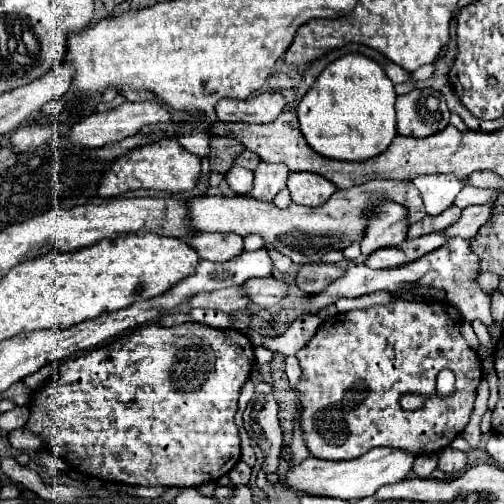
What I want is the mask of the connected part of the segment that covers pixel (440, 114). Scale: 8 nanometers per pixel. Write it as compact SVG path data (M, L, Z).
M414 88L396 98L398 134L426 138L448 126L450 108L442 92L432 88Z

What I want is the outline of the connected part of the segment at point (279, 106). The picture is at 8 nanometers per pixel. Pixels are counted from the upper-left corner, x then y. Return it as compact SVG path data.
M262 92L250 96L248 100L224 98L216 104L216 114L220 122L272 122L286 108L286 98L282 92Z

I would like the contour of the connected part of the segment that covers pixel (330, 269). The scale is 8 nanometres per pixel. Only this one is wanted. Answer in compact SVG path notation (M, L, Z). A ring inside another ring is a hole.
M322 262L308 264L308 266L300 266L296 284L300 290L308 294L318 294L324 288L328 288L328 284L336 282L338 276L344 276L344 268L338 264L322 264Z

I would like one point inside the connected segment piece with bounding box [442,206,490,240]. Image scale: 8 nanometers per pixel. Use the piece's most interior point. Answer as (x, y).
(473, 217)

